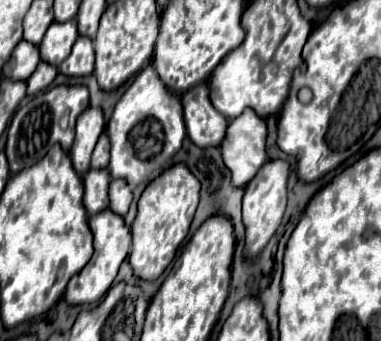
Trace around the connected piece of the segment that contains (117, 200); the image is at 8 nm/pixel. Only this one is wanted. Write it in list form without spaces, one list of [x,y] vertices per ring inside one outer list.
[[[124,180],[110,182],[110,210],[118,216],[126,216],[132,202],[132,190]]]

